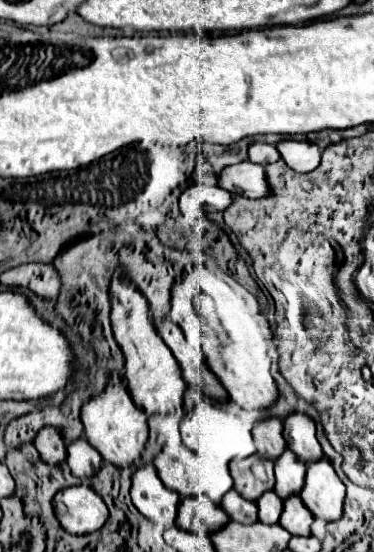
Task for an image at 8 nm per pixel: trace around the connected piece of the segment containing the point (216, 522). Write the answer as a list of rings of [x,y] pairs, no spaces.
[[[198,497],[194,505],[194,519],[192,519],[192,531],[194,533],[206,533],[212,535],[218,529],[222,529],[230,517],[224,513],[224,509],[216,503],[212,503],[208,497]]]

